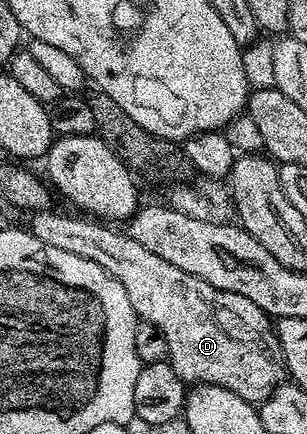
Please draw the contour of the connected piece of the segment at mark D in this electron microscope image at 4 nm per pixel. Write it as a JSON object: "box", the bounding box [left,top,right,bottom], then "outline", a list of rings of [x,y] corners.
{"box":[29,210,285,406],"outline":[[[48,210],[36,212],[30,217],[29,230],[41,242],[49,242],[49,246],[57,246],[57,250],[69,250],[69,254],[81,254],[81,258],[89,258],[89,262],[97,262],[121,286],[125,286],[125,294],[129,294],[129,302],[133,306],[139,320],[149,322],[161,330],[167,343],[167,360],[176,374],[188,385],[216,384],[225,390],[233,390],[241,398],[245,398],[256,406],[268,400],[273,390],[285,380],[283,351],[279,348],[279,337],[276,336],[272,317],[266,316],[257,306],[257,302],[249,302],[236,292],[226,292],[217,286],[209,286],[201,278],[193,274],[185,274],[185,270],[177,270],[177,266],[169,266],[165,258],[157,258],[141,246],[141,242],[133,242],[133,238],[122,231],[114,232],[114,227],[103,222],[96,222],[82,215],[66,216],[63,212]]]}

